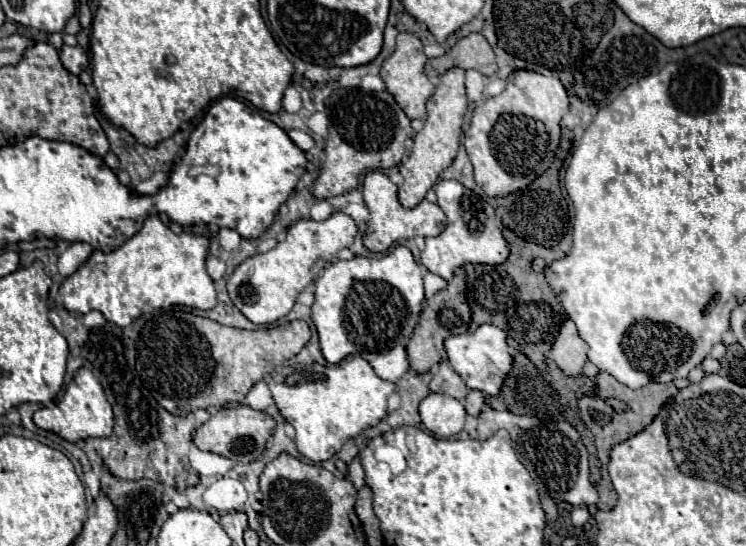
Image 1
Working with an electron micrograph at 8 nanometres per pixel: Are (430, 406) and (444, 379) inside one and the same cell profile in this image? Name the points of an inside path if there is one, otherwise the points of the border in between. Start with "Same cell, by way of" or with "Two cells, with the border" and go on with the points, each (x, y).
Two cells, with the border (432, 392), (444, 393), (445, 395), (450, 395), (452, 398), (459, 399), (459, 401), (464, 402)

